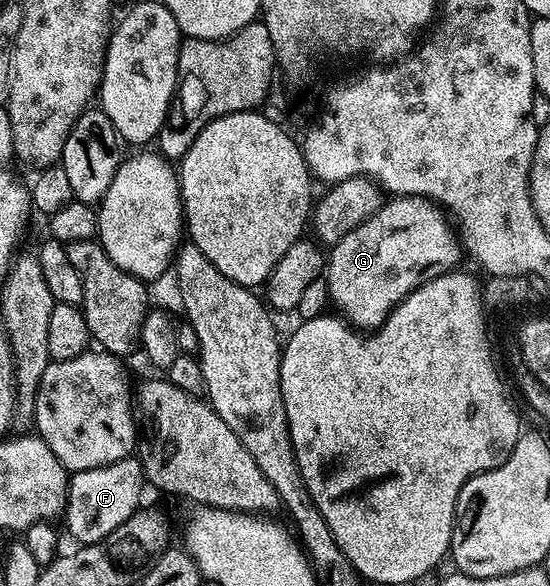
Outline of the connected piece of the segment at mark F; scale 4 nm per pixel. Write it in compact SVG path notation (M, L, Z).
M134 456L121 458L107 466L73 471L70 474L64 519L66 518L66 526L75 538L75 543L99 542L120 528L128 516L139 510L142 486L144 487L144 471L141 461Z

